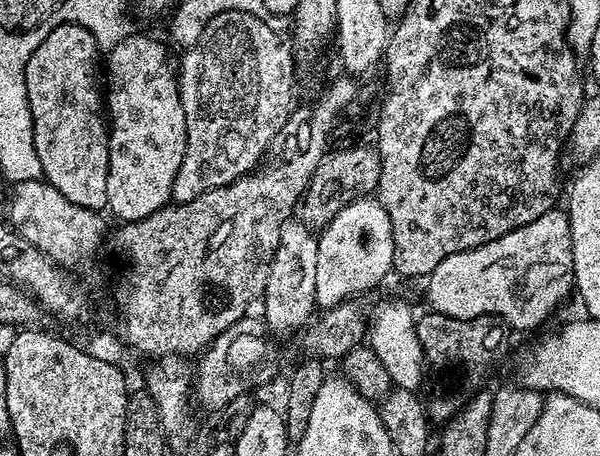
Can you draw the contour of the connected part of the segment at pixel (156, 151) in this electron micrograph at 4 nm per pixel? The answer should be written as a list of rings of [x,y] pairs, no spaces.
[[[123,36],[110,50],[104,61],[104,105],[108,110],[108,128],[110,131],[110,158],[108,159],[108,199],[106,209],[114,212],[119,217],[119,222],[139,221],[152,211],[161,209],[172,197],[172,183],[176,179],[176,171],[180,171],[180,163],[184,163],[184,151],[186,150],[186,120],[184,119],[184,107],[178,90],[178,78],[176,76],[175,62],[170,62],[170,53],[154,37],[130,37]]]

